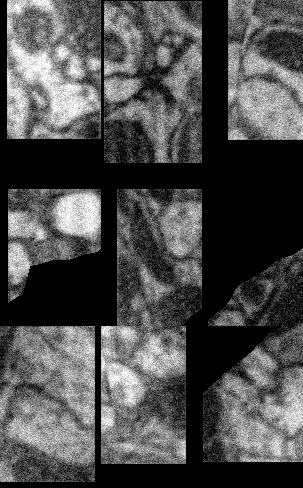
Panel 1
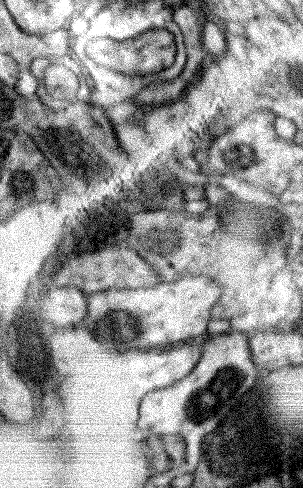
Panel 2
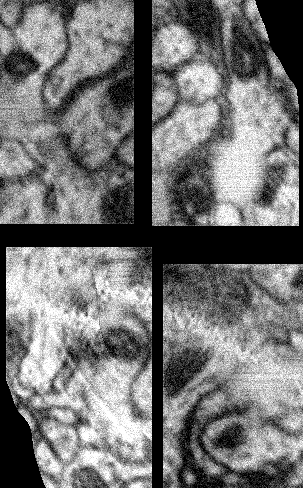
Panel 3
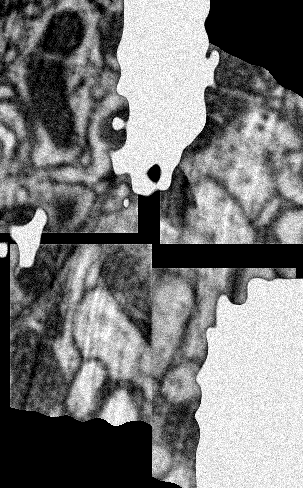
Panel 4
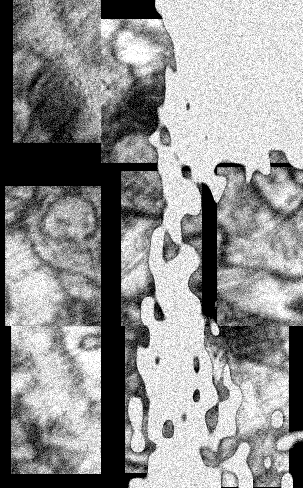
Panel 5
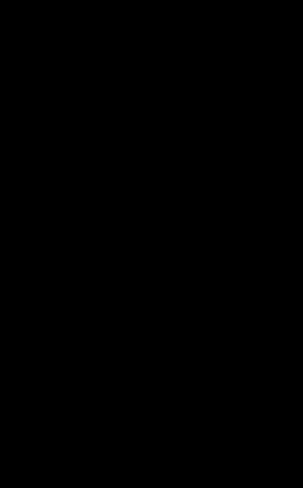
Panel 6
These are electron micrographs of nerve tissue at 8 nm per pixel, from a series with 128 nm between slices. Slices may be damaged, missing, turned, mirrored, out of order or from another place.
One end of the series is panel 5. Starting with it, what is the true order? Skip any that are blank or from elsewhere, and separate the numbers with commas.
5, 3, 2, 4, 1

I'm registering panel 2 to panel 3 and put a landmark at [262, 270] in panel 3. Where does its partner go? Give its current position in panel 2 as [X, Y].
[37, 163]

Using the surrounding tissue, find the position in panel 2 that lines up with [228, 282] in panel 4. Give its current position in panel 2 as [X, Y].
[172, 332]

